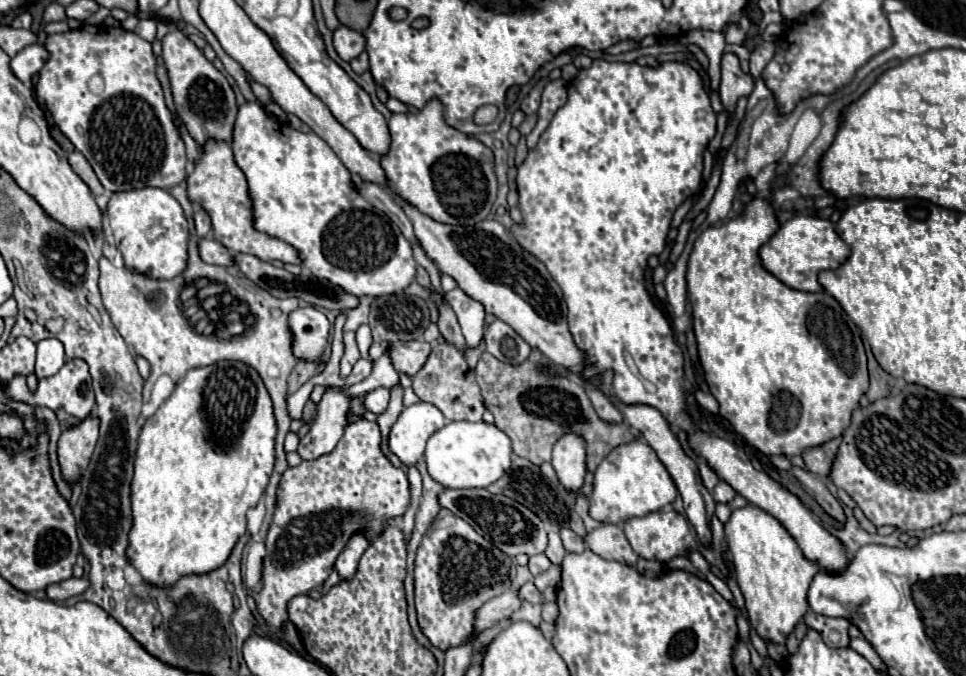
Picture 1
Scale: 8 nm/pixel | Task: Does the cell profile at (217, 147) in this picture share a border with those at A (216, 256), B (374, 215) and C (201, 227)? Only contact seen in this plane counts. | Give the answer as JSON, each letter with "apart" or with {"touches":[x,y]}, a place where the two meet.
{"A":{"touches":[222,245]},"B":{"touches":[251,208]},"C":{"touches":[207,216]}}

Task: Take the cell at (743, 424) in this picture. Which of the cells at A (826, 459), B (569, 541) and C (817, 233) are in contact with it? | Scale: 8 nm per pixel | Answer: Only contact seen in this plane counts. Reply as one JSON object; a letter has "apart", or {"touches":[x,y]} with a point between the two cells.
{"A":{"touches":[820,445]},"B":"apart","C":{"touches":[773,274]}}

